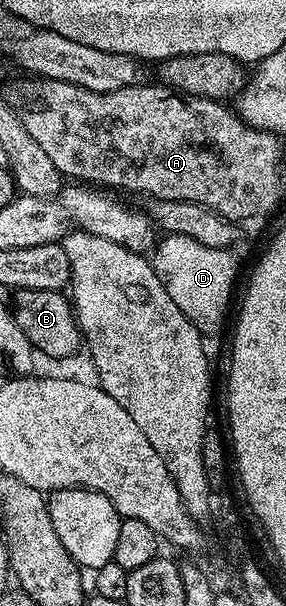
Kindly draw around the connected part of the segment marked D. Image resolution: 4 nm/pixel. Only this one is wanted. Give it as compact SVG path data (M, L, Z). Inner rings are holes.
M180 234L160 237L153 251L153 265L161 284L207 344L218 340L227 322L227 309L231 306L231 293L235 290L235 258L231 253L230 249L197 244L197 240Z

